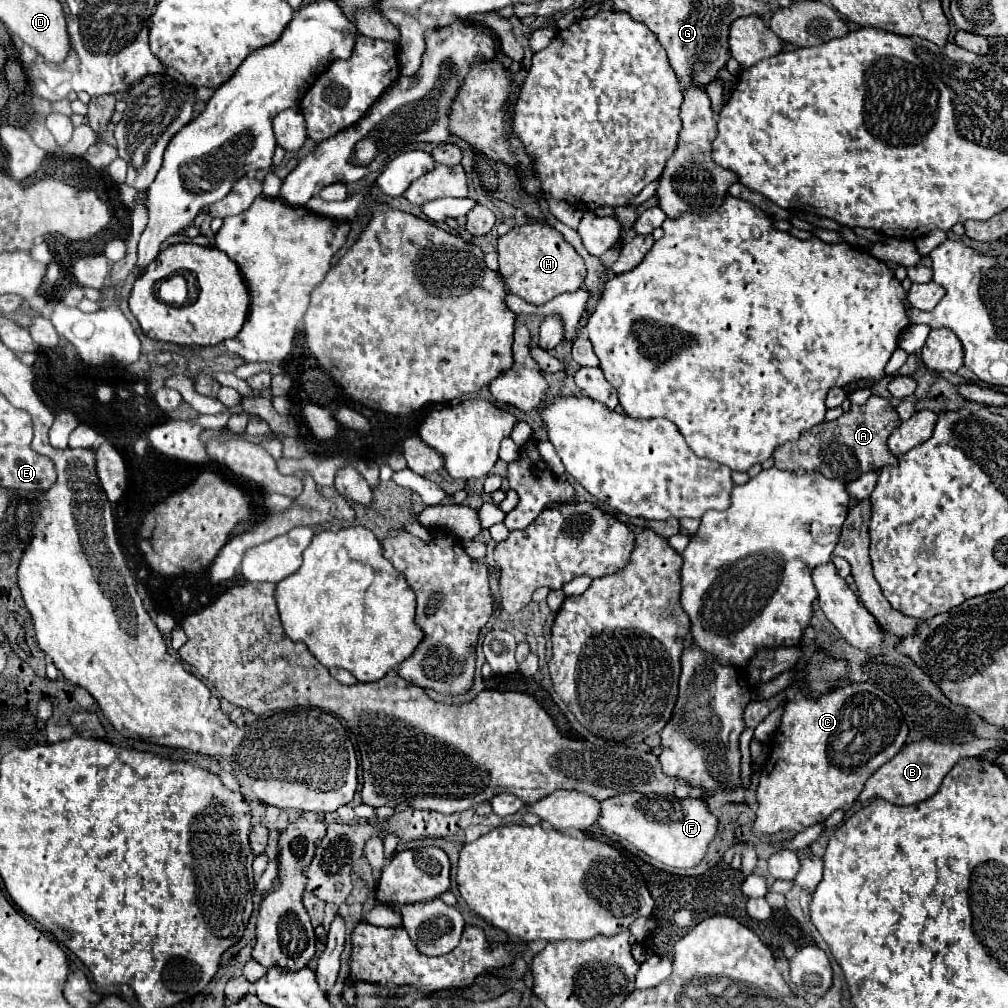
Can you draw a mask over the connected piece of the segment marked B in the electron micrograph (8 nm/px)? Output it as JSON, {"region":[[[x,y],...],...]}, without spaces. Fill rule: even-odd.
{"region":[[[972,740],[968,744],[944,744],[944,742],[912,742],[906,744],[890,762],[882,764],[868,780],[858,796],[858,802],[868,802],[872,798],[884,798],[892,804],[918,804],[930,798],[942,784],[942,778],[950,768],[962,758],[980,756],[986,750],[1000,750],[1006,742],[1000,740]]]}

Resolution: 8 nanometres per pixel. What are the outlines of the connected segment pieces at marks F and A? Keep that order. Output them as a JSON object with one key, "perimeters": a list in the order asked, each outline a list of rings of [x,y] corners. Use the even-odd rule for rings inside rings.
{"perimeters":[[[[628,792],[602,802],[598,826],[610,836],[630,842],[658,862],[674,868],[694,868],[702,862],[710,842],[716,836],[718,818],[708,810],[704,796],[676,798],[670,794]]],[[[870,396],[864,404],[852,404],[850,410],[844,412],[840,418],[832,422],[824,420],[818,426],[804,430],[798,440],[778,446],[778,450],[774,450],[774,466],[778,470],[798,470],[802,466],[804,470],[816,470],[826,478],[834,478],[840,482],[852,482],[870,470],[880,470],[882,466],[888,466],[888,464],[896,466],[896,456],[890,454],[886,440],[892,434],[892,430],[898,428],[898,424],[900,424],[900,418],[898,418],[896,408],[886,398]]]]}

